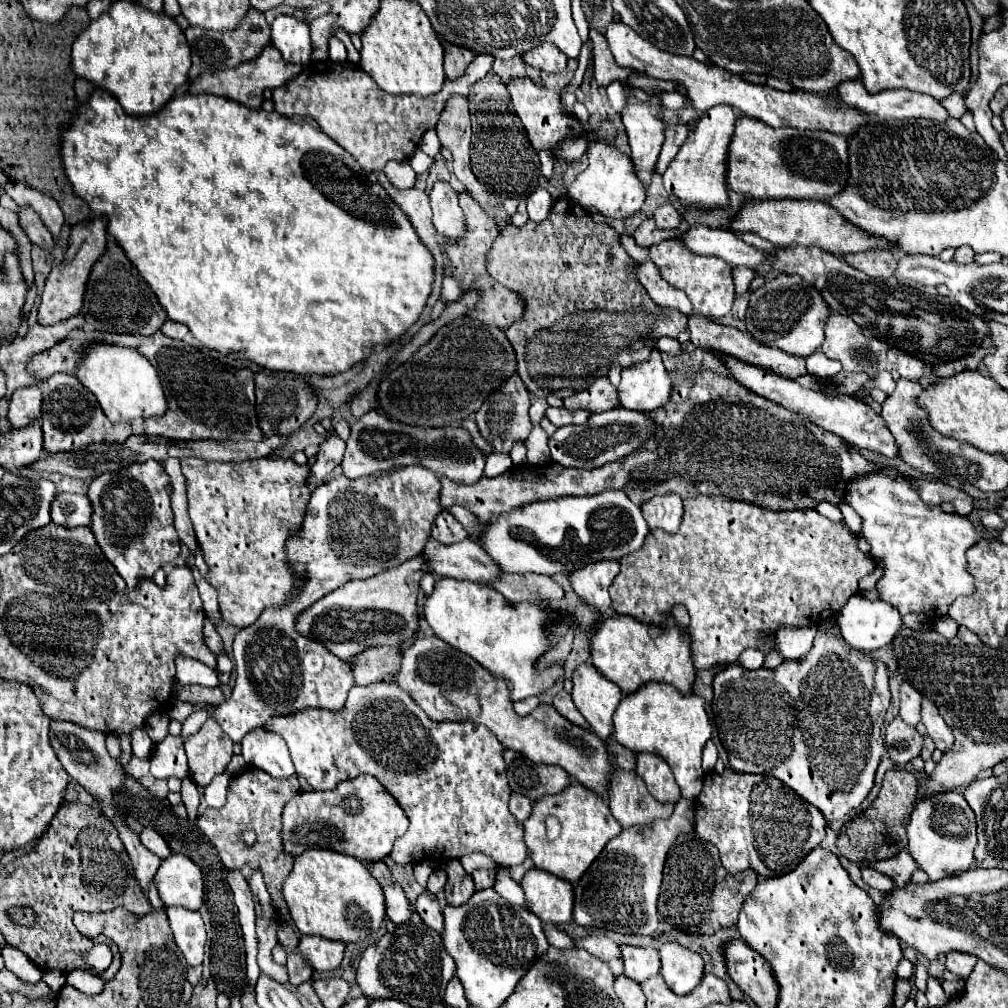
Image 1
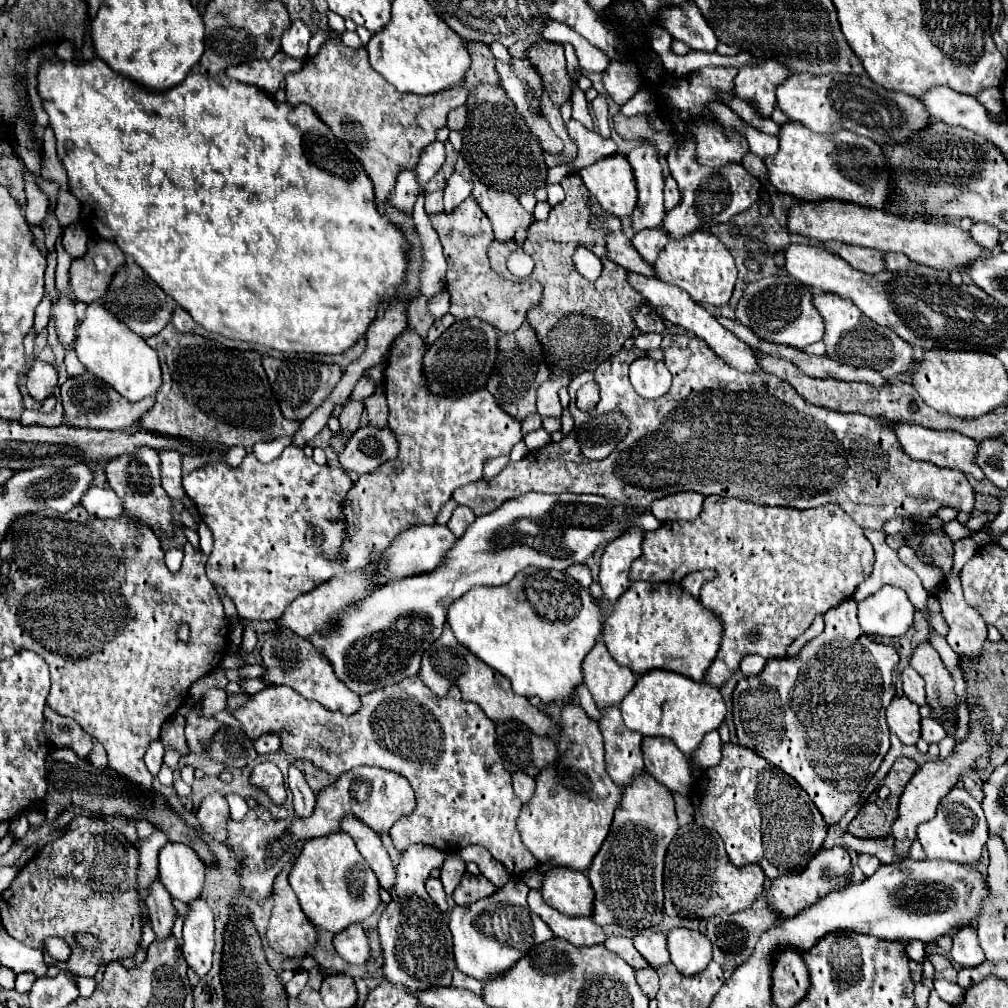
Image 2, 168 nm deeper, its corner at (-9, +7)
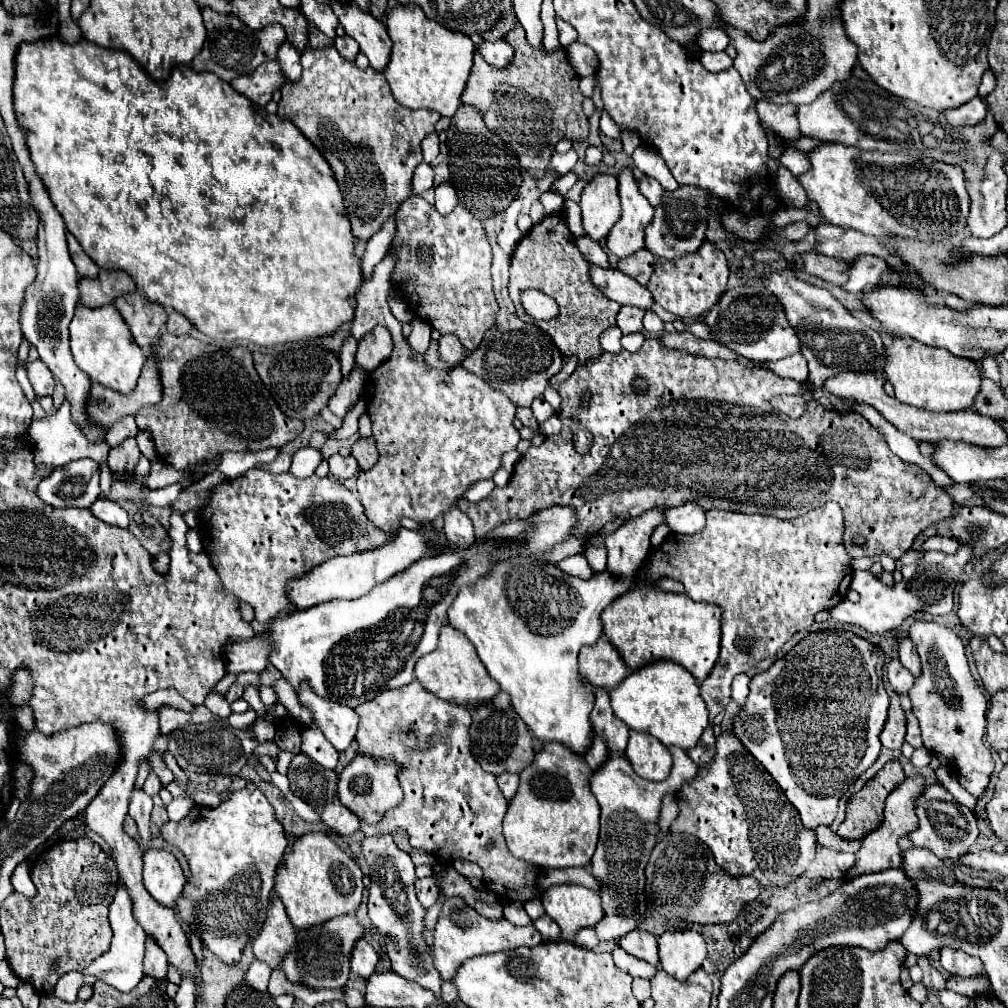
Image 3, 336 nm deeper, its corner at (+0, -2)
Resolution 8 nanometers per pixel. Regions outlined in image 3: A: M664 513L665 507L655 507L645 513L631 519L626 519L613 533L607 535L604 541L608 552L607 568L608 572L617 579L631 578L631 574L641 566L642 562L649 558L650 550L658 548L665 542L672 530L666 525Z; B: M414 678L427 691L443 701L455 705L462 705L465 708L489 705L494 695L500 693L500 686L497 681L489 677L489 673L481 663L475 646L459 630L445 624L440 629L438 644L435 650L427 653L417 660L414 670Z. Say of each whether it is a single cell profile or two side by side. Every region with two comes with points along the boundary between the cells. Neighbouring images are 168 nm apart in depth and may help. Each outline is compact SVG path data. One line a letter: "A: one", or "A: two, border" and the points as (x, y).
A: two, border (665, 524), (661, 524), (650, 535), (649, 541), (652, 547)
B: one

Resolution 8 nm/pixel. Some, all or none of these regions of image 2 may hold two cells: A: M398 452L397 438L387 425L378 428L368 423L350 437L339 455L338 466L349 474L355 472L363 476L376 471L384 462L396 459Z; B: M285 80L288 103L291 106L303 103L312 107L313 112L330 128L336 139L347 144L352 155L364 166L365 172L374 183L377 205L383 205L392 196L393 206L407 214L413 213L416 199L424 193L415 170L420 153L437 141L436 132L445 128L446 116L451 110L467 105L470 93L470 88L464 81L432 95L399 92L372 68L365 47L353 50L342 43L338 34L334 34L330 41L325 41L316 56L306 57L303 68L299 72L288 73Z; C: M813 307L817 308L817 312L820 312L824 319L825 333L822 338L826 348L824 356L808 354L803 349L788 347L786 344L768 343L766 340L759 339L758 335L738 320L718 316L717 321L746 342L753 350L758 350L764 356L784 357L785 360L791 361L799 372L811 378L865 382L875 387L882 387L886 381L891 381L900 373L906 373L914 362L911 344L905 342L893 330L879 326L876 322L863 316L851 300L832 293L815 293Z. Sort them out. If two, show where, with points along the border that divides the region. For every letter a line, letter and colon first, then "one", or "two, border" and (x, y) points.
A: one
B: two, border (414, 169), (402, 167), (399, 170), (395, 177), (392, 195)
C: two, border (826, 355), (856, 367), (871, 367), (887, 380)

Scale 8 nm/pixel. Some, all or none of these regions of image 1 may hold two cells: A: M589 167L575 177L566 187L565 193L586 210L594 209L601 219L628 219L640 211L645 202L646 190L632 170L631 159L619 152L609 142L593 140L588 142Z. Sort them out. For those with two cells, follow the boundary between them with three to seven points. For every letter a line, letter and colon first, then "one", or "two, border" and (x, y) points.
A: one

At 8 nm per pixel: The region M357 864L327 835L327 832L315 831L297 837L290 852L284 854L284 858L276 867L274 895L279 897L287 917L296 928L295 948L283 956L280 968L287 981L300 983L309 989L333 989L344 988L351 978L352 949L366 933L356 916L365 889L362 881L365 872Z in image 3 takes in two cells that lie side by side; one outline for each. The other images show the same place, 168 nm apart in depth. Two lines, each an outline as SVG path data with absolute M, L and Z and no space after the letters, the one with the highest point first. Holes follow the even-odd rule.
M315 831L296 838L290 852L284 854L284 858L276 867L274 878L274 895L283 903L287 917L296 930L314 928L314 925L322 925L325 921L346 916L347 913L356 914L365 889L362 881L365 872L357 864L327 835L327 832Z
M354 913L334 917L314 928L296 930L296 945L283 956L280 970L287 981L300 983L309 989L344 988L351 978L351 956L356 942L364 938L366 930Z

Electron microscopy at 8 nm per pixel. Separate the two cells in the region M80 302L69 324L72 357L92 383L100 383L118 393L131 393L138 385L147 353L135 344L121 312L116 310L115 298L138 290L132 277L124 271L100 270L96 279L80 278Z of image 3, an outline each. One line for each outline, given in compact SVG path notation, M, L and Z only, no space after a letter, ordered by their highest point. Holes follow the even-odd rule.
M100 270L96 279L80 278L80 303L91 308L114 304L115 298L138 290L132 277L124 271Z
M78 302L69 324L72 357L92 383L100 383L118 393L131 393L138 385L147 353L135 344L131 331L115 304L91 308Z

